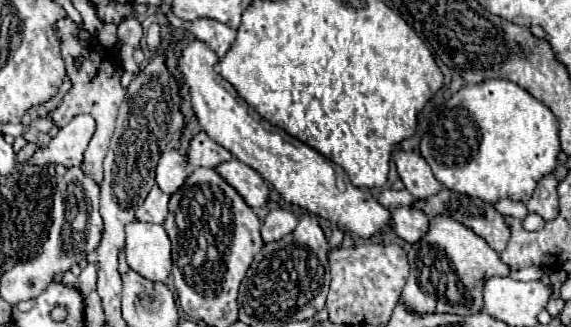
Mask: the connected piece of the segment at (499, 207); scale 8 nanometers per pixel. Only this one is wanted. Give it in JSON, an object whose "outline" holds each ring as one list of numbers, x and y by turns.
{"outline":[[508,197,498,199,494,207,496,207,496,211,500,211,502,215,512,215,512,217,518,217,518,219,524,219,524,215,528,213,524,201,514,201,514,199,508,199]]}

